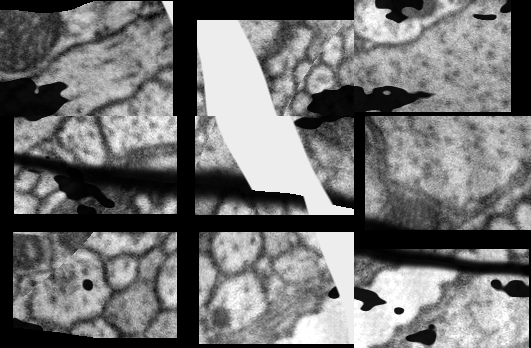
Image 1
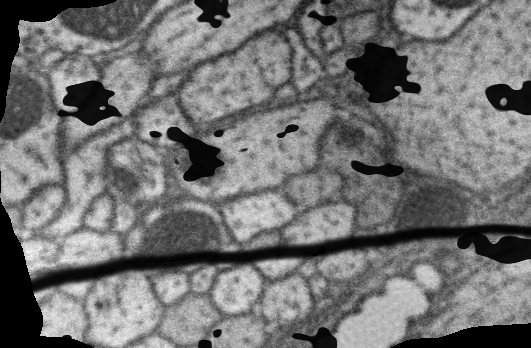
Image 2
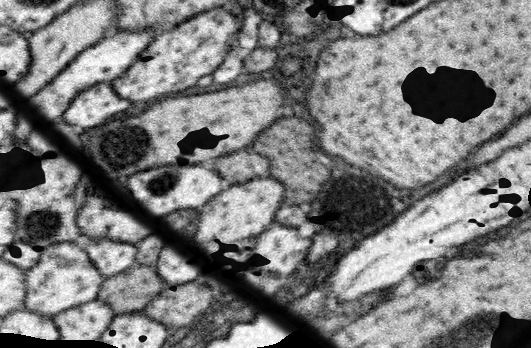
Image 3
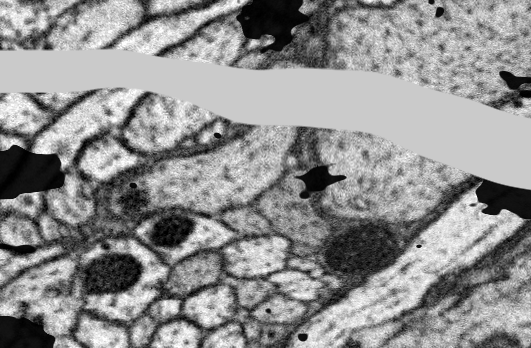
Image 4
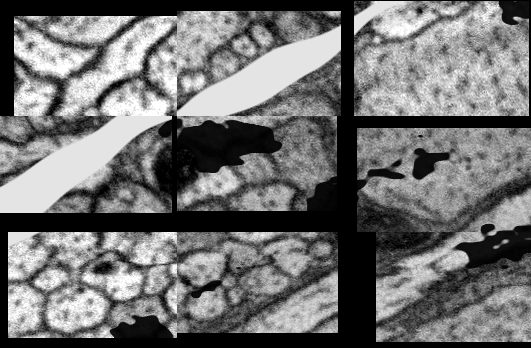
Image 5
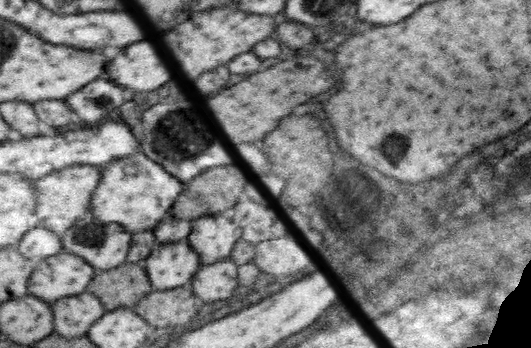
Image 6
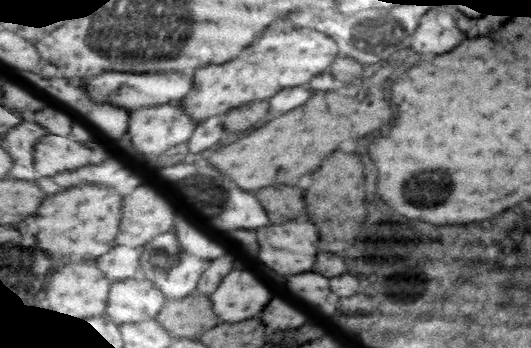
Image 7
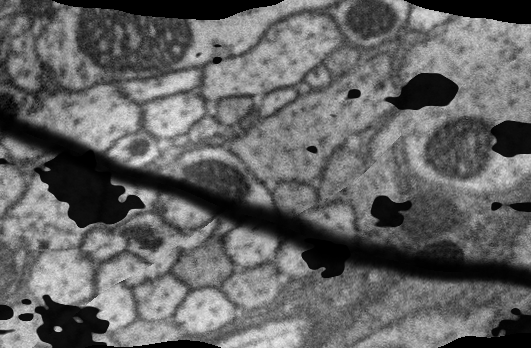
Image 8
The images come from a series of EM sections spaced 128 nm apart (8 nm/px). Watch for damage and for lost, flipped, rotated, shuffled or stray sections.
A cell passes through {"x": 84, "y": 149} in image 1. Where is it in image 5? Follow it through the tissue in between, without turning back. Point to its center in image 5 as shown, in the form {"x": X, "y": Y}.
{"x": 132, "y": 110}

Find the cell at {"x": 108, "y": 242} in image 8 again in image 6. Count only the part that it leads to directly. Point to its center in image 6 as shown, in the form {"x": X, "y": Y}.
{"x": 41, "y": 243}

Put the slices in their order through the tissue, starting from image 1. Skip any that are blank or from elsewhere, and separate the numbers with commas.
1, 2, 3, 4, 5, 6, 7, 8

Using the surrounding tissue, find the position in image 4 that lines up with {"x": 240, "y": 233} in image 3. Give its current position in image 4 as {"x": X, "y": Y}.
{"x": 250, "y": 275}

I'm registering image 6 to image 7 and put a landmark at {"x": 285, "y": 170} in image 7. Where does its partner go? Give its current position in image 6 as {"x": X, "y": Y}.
{"x": 251, "y": 127}

